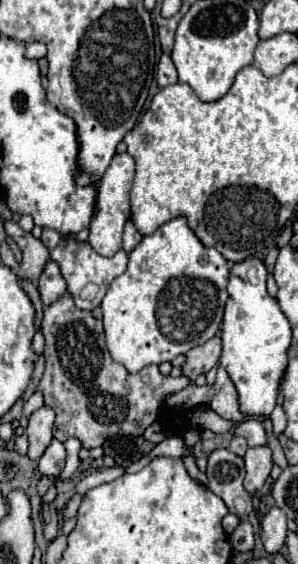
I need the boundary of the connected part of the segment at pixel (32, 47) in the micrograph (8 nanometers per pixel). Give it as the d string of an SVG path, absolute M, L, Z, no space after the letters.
M32 42L26 46L26 58L32 58L32 60L40 60L46 56L46 46L42 42Z

